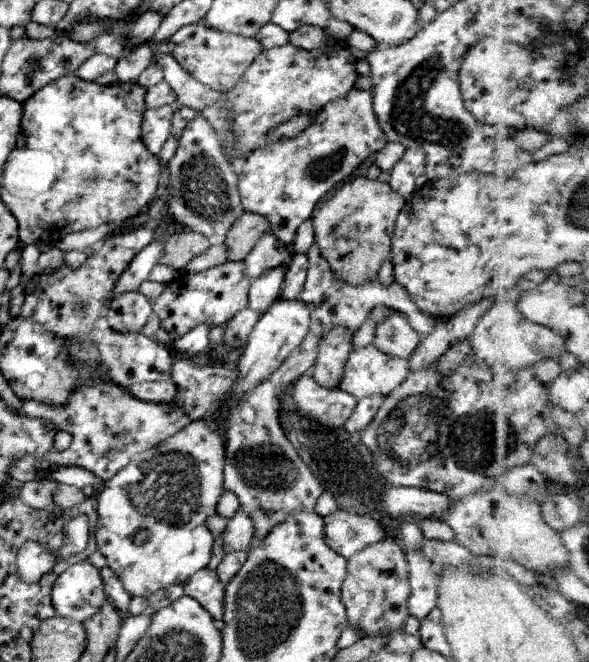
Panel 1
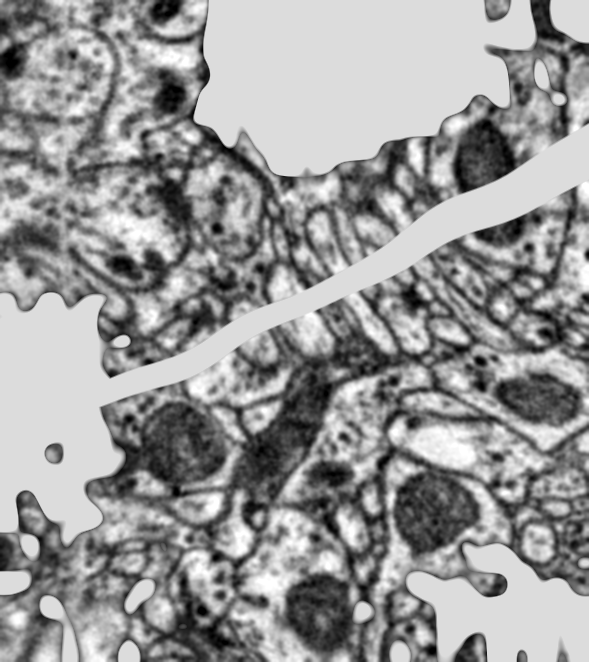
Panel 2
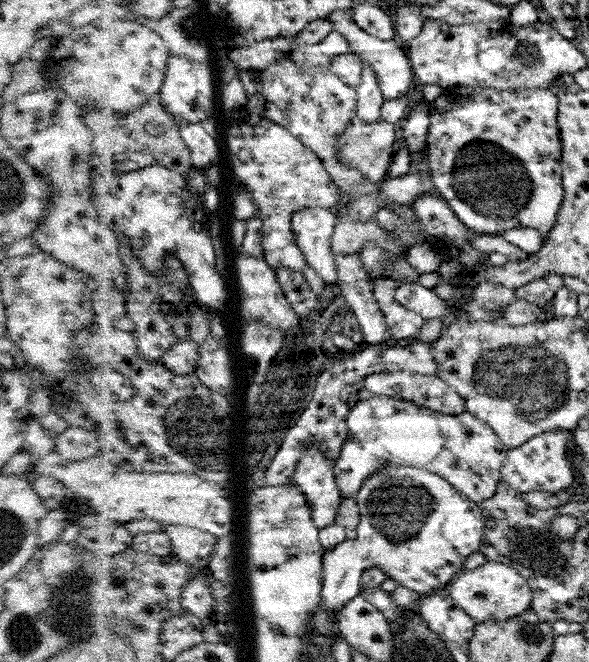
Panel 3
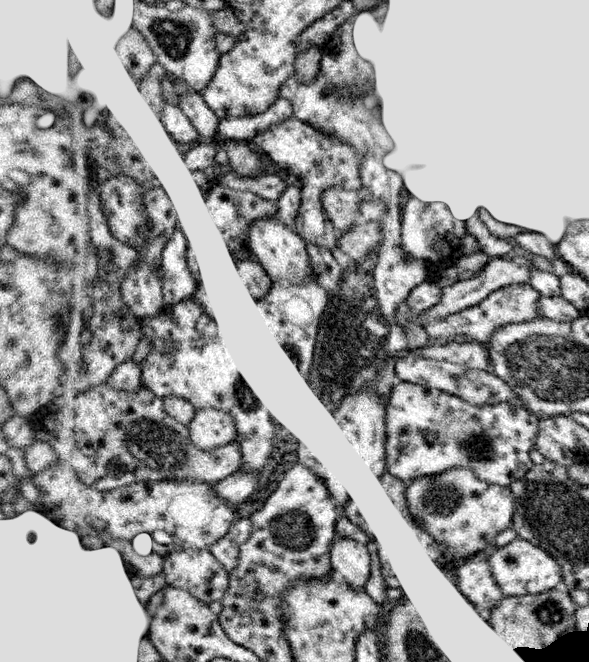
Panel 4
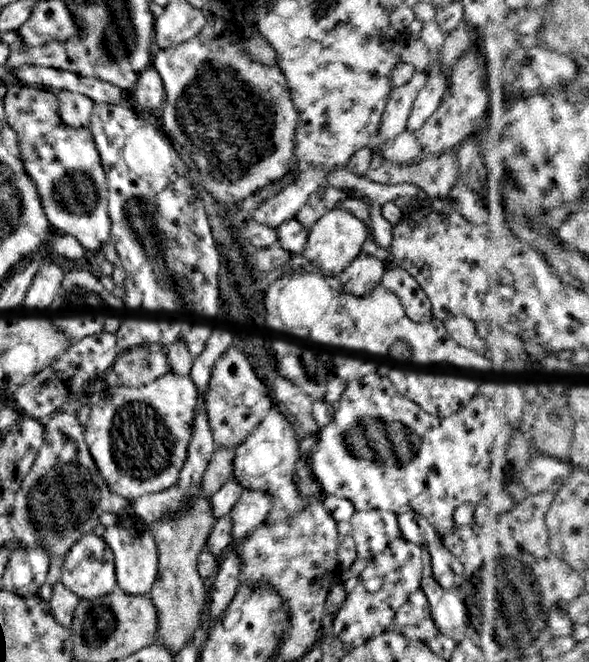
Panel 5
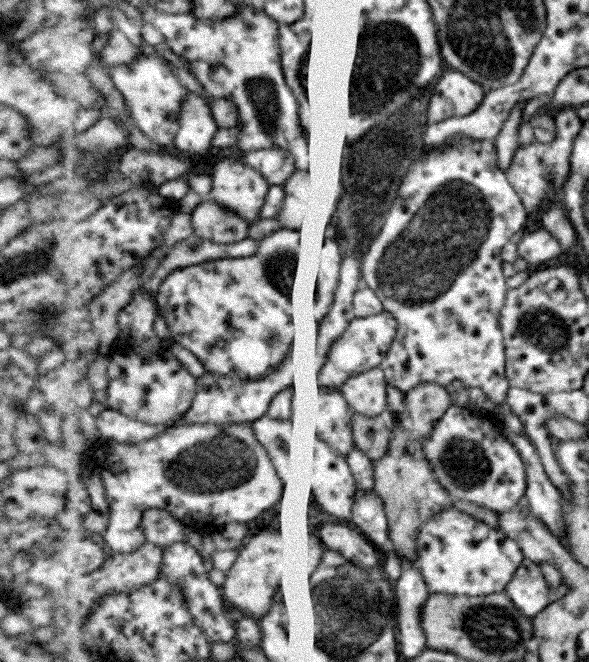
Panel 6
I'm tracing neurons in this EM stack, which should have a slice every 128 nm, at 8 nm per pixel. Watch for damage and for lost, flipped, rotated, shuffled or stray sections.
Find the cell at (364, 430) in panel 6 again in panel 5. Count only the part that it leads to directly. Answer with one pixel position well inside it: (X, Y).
(218, 471)

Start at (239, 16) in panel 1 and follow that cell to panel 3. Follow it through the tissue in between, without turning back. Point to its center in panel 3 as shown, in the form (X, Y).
(394, 73)

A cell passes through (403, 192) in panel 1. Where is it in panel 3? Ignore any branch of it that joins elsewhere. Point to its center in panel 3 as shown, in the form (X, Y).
(207, 152)

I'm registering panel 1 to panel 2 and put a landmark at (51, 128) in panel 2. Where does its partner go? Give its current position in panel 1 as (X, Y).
(511, 135)

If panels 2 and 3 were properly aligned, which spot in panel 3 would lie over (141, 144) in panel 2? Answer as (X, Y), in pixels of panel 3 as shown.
(181, 149)

